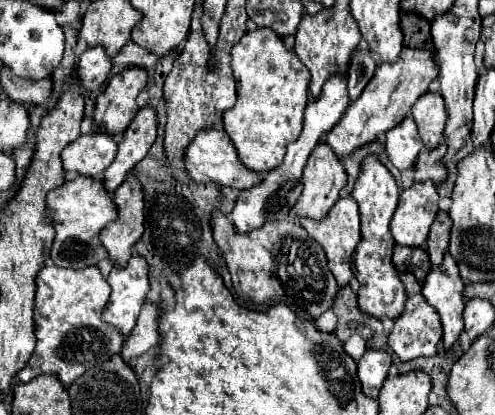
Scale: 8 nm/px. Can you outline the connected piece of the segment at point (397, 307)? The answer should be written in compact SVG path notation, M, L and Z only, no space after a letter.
M366 157L364 165L360 165L360 177L356 179L356 185L352 189L352 197L356 199L360 207L360 243L354 251L354 275L360 283L358 289L358 305L364 313L374 317L392 317L396 319L406 303L406 291L398 277L396 267L392 265L392 249L394 239L390 235L390 219L398 205L398 187L392 177L392 173L376 161L376 157Z

